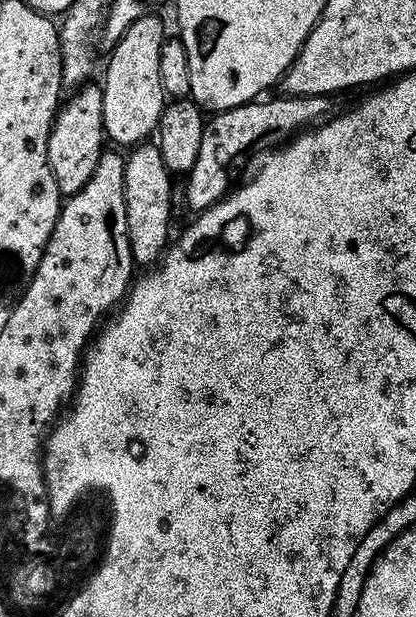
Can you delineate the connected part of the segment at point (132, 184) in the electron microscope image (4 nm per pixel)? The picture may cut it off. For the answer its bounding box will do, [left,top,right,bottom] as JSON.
[124,142,174,266]

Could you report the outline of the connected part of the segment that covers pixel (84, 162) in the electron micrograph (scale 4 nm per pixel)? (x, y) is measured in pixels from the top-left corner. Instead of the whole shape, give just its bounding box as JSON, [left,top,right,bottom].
[48,82,106,197]

